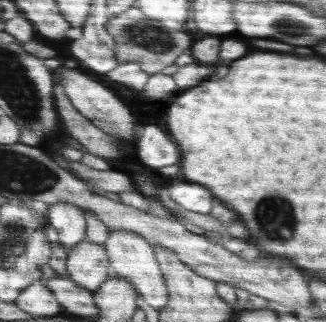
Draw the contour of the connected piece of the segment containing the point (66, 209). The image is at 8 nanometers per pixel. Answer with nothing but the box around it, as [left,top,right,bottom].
[46,200,87,250]

